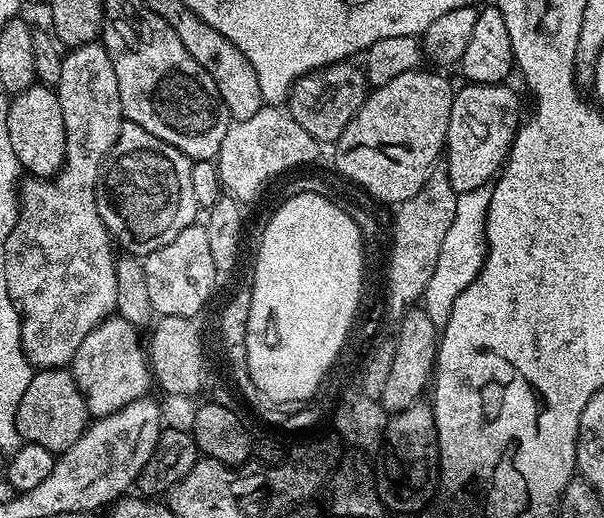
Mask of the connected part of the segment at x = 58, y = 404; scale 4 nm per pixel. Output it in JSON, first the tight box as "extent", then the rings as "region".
{"extent":[16,369,89,456],"region":[[[37,369],[33,373],[16,409],[16,427],[23,441],[42,444],[42,448],[59,456],[63,450],[70,448],[70,444],[74,444],[74,440],[83,436],[89,422],[88,405],[78,384],[72,379],[71,369]]]}

